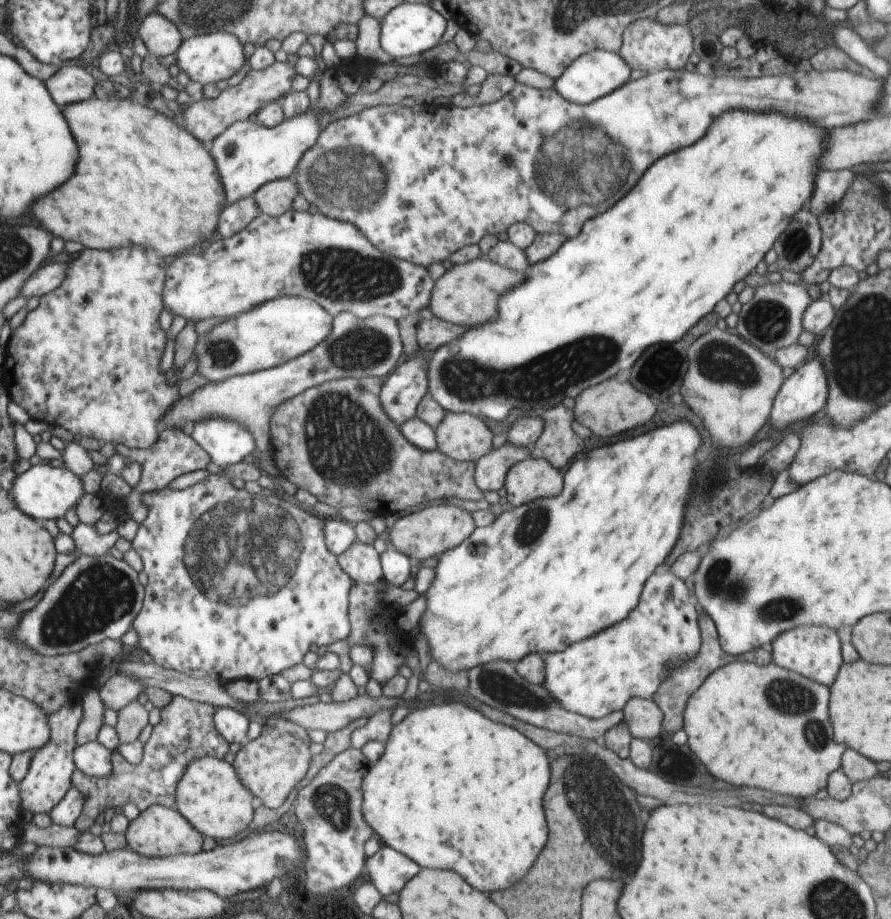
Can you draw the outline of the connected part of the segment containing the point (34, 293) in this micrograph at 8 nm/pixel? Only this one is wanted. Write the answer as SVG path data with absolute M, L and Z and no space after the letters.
M53 263L39 268L28 278L26 286L19 292L19 295L28 300L37 301L41 296L52 292L65 279L68 263Z

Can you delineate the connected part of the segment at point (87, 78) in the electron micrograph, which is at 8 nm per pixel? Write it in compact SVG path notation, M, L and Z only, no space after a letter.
M65 66L47 80L51 96L61 107L87 101L94 97L95 79L87 68Z

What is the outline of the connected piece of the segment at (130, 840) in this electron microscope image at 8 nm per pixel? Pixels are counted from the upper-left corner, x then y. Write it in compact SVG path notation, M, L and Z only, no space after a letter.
M155 805L141 811L138 817L129 821L125 839L128 848L147 857L171 857L174 855L193 855L200 852L202 836L200 831L176 808Z

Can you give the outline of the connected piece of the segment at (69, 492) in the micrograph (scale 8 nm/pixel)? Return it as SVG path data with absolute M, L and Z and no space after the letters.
M43 462L39 465L32 465L26 472L17 475L13 488L10 491L13 495L16 506L35 517L36 520L45 521L50 518L57 520L64 517L64 514L77 506L80 499L85 495L80 477L67 469L65 466L51 466L50 462Z

